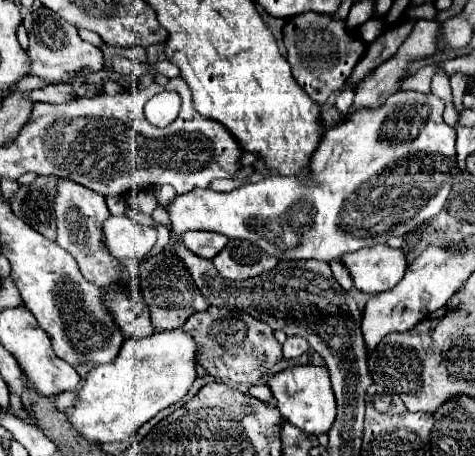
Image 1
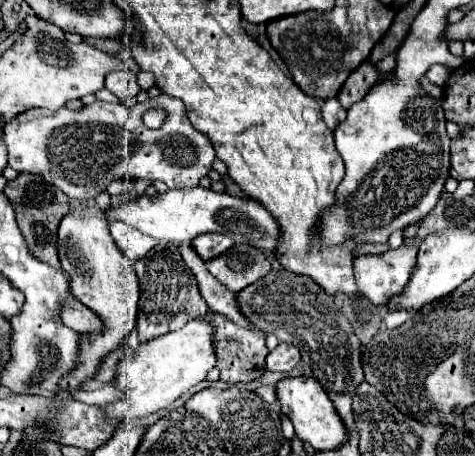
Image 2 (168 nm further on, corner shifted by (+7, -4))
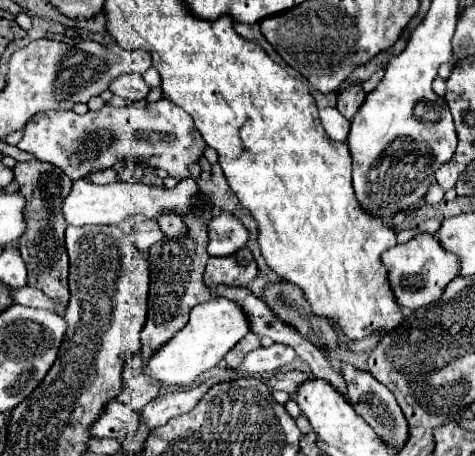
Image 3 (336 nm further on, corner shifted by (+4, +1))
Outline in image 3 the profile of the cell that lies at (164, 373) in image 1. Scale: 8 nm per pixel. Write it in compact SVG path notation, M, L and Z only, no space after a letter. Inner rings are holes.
M213 297L211 301L191 309L191 317L185 329L181 329L167 345L163 345L163 349L153 353L145 365L145 373L155 377L164 392L193 389L197 377L215 367L227 355L227 351L231 351L235 343L239 343L249 331L251 325L241 305L225 297Z

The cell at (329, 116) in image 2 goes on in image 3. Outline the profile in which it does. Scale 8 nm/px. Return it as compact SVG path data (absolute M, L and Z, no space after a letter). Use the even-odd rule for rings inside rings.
M335 107L323 109L323 111L319 111L319 115L321 115L321 123L323 123L327 135L329 135L333 141L345 143L345 139L347 139L347 135L349 135L349 121L347 121Z

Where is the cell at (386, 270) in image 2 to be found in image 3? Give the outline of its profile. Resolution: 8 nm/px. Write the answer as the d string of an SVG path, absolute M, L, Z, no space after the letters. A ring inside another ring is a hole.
M421 233L413 237L409 243L395 245L383 253L383 263L389 269L389 283L391 289L399 301L399 305L415 311L429 303L439 301L439 297L445 293L445 287L449 281L453 281L459 275L459 257L455 253L449 253L443 249L443 245L429 233Z

